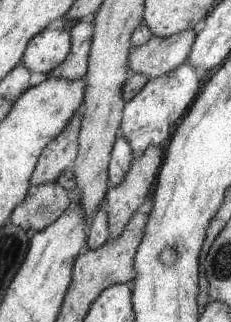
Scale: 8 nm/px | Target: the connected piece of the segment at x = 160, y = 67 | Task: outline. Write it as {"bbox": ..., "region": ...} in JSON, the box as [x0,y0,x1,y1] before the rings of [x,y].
{"bbox":[123,29,196,102],"region":[[[189,29],[165,38],[152,36],[147,44],[134,46],[128,57],[134,75],[123,88],[126,102],[139,94],[149,79],[168,75],[187,63],[196,36],[194,29]]]}

